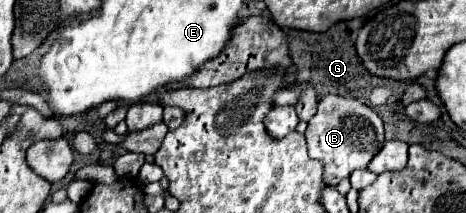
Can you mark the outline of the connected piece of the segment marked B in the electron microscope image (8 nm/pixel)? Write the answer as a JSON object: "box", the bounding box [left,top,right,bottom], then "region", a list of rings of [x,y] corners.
{"box":[306,94,384,186],"region":[[[328,94],[320,100],[318,112],[306,128],[308,152],[324,164],[324,178],[328,186],[336,186],[358,168],[368,168],[370,160],[384,146],[384,128],[380,116],[356,98]]]}

